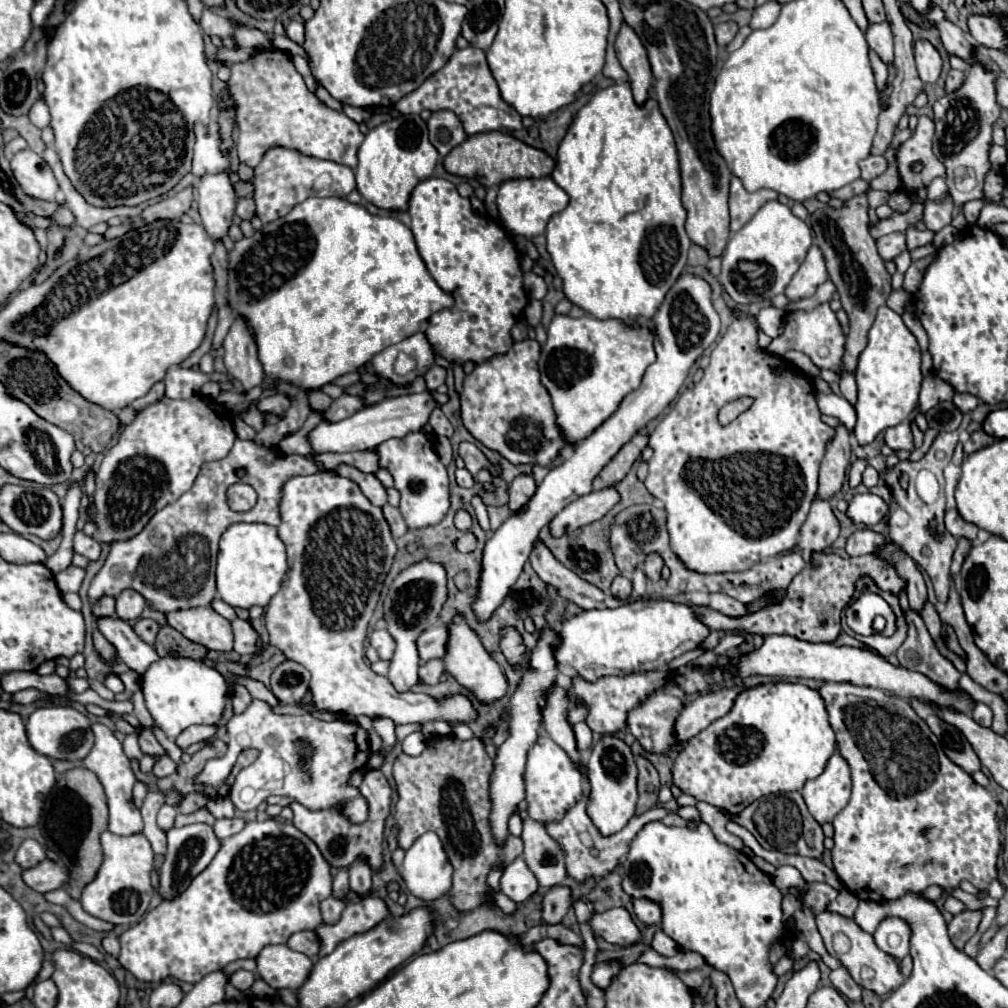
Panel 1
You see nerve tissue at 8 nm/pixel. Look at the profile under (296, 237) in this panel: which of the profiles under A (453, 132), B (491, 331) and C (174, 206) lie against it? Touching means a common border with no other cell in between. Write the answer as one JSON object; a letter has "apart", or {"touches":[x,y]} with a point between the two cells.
{"A":"apart","B":{"touches":[431,276]},"C":"apart"}

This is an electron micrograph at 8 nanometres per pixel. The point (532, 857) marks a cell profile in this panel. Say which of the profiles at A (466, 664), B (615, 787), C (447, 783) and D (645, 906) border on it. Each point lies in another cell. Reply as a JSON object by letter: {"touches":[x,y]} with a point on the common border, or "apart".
{"A":"apart","B":"apart","C":{"touches":[523,846]},"D":"apart"}

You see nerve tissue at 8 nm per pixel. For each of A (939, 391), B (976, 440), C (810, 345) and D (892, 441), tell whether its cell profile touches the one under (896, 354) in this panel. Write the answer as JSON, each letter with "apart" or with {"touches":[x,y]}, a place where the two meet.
{"A":{"touches":[919,389]},"B":"apart","C":{"touches":[856,388]},"D":{"touches":[895,425]}}

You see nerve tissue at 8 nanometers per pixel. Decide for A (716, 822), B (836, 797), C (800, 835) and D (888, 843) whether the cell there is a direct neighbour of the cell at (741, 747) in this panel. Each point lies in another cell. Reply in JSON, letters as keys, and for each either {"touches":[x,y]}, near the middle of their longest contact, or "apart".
{"A":{"touches":[716,806]},"B":{"touches":[821,773]},"C":{"touches":[766,796]},"D":{"touches":[828,718]}}

